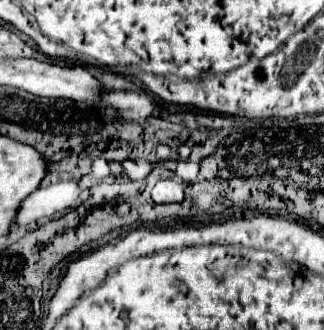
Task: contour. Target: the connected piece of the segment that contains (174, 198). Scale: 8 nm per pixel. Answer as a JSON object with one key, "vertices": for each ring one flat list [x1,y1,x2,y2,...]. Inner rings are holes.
{"vertices":[[160,181,152,189,152,199,156,203,182,203,184,201,184,189,176,181]]}

